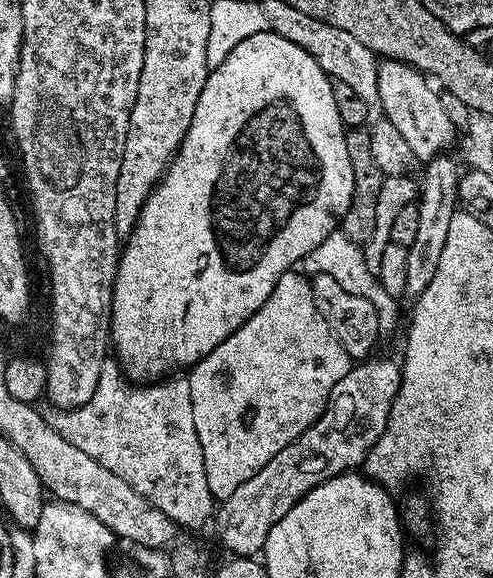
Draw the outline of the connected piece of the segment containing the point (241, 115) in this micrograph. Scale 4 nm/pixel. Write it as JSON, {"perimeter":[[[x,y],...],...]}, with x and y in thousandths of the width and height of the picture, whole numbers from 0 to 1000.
{"perimeter":[[[548,52],[517,57],[501,64],[501,71],[485,71],[485,78],[460,92],[456,104],[426,121],[367,256],[298,341],[278,386],[241,434],[237,478],[229,488],[229,547],[221,557],[221,585],[227,606],[237,606],[233,619],[239,630],[272,664],[294,666],[325,657],[341,644],[335,642],[341,635],[389,637],[414,614],[428,611],[428,604],[460,590],[469,576],[487,569],[546,519],[574,472],[596,467],[623,445],[623,438],[631,438],[631,431],[655,417],[655,410],[686,398],[688,381],[704,369],[716,346],[716,301],[712,272],[704,272],[702,225],[680,189],[675,138],[643,111],[639,99],[631,99],[631,92],[582,71],[582,64],[566,64]]]}

